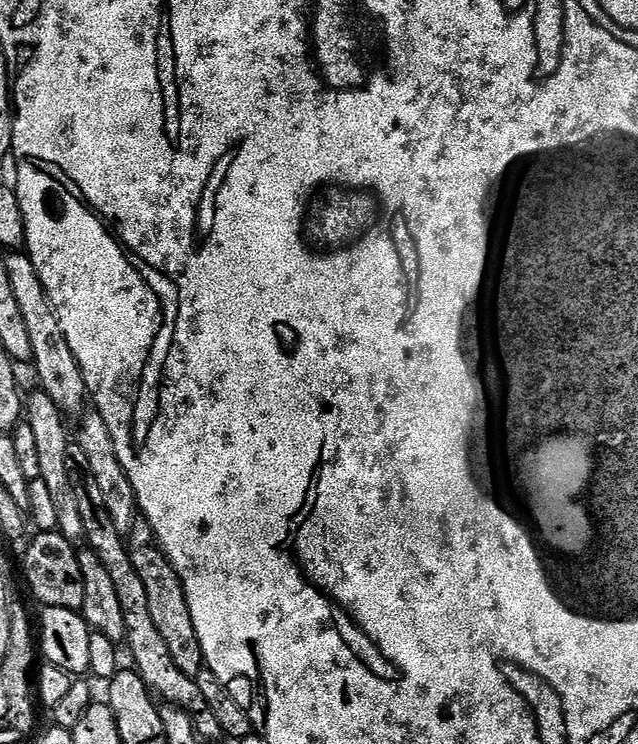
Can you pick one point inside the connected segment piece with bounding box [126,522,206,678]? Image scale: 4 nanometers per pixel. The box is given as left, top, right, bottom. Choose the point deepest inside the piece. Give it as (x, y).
(164, 591)

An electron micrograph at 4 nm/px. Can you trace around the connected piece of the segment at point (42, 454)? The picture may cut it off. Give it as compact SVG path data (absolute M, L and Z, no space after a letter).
M33 391L32 397L26 400L26 424L32 431L32 444L36 447L36 464L40 467L39 479L46 482L50 490L50 498L54 500L54 511L58 514L57 529L65 538L73 542L84 540L84 527L82 526L82 514L78 514L78 502L76 501L76 489L74 476L68 466L68 453L70 451L70 432L64 429L65 415L45 392Z

